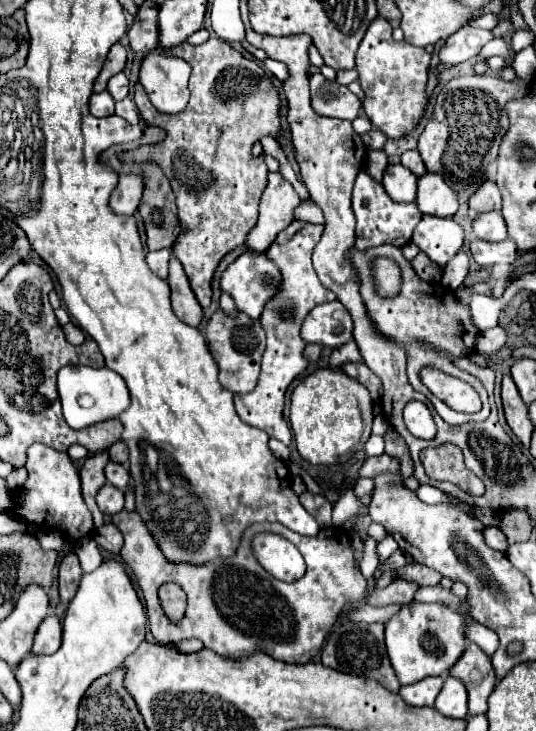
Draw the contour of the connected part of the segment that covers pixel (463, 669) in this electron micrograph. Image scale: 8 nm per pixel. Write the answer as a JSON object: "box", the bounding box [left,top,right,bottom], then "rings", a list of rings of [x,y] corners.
{"box":[449,643,495,715],"rings":[[[469,643],[463,657],[449,669],[449,675],[463,681],[469,695],[469,715],[487,713],[487,699],[495,687],[495,673],[489,655],[475,643]]]}

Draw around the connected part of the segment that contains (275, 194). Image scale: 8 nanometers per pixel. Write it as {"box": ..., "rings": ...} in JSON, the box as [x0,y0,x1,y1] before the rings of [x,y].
{"box":[245,173,299,253],"rings":[[[269,173],[267,189],[261,197],[261,217],[251,233],[247,233],[245,247],[253,253],[265,251],[279,231],[293,221],[293,211],[297,205],[299,197],[293,185],[281,173]]]}

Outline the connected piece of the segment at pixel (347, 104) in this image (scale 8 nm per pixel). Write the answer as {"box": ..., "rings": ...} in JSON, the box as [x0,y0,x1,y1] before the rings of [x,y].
{"box":[309,73,361,121],"rings":[[[321,73],[309,75],[311,85],[311,105],[323,117],[353,121],[361,113],[361,99],[353,95],[345,85],[337,81],[327,81]]]}

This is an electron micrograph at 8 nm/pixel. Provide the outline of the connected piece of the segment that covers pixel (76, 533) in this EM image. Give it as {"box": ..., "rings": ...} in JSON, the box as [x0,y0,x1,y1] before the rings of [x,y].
{"box":[13,443,95,543],"rings":[[[35,443],[29,447],[25,467],[29,471],[29,477],[27,477],[25,485],[17,491],[19,505],[15,507],[13,515],[17,515],[19,519],[23,519],[27,523],[51,525],[55,529],[61,529],[63,535],[71,537],[71,539],[67,539],[69,543],[75,543],[75,541],[79,541],[79,537],[87,537],[95,531],[93,517],[81,497],[79,471],[67,453],[61,453],[47,445]]]}

